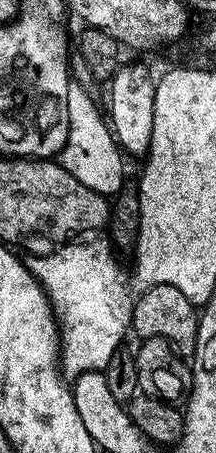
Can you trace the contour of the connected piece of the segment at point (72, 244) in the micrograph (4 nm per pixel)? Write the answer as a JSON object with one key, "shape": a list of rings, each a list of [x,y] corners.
{"shape":[[[70,241],[62,247],[59,251],[54,251],[51,255],[46,255],[43,259],[29,260],[28,266],[30,272],[38,279],[38,284],[46,291],[46,295],[50,298],[50,305],[56,312],[56,322],[60,328],[60,371],[63,376],[66,377],[77,377],[88,373],[89,371],[100,371],[105,372],[108,361],[112,357],[112,353],[119,350],[123,346],[122,338],[125,337],[126,331],[131,330],[132,327],[132,316],[134,313],[134,300],[135,296],[130,295],[130,287],[126,284],[126,275],[122,272],[122,267],[118,264],[118,259],[113,255],[115,252],[112,250],[111,244],[106,243],[82,243],[86,241]]]}

